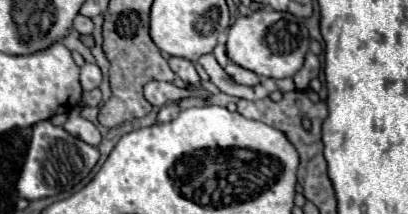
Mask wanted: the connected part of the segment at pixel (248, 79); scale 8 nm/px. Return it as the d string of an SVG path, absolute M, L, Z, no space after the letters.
M229 63L225 67L225 73L239 85L259 85L259 81L261 81L259 75L255 75L253 71L247 71L247 69L243 69L239 65L233 65L233 63Z

